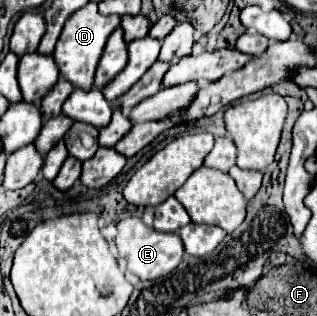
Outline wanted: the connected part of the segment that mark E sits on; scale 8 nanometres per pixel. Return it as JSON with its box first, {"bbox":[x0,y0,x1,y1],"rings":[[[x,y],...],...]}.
{"bbox":[117,218,183,280],"rings":[[[123,218],[117,224],[117,250],[121,258],[127,260],[127,270],[141,280],[155,280],[173,272],[183,258],[183,242],[177,232],[157,232],[155,228],[145,226],[139,218]]]}

